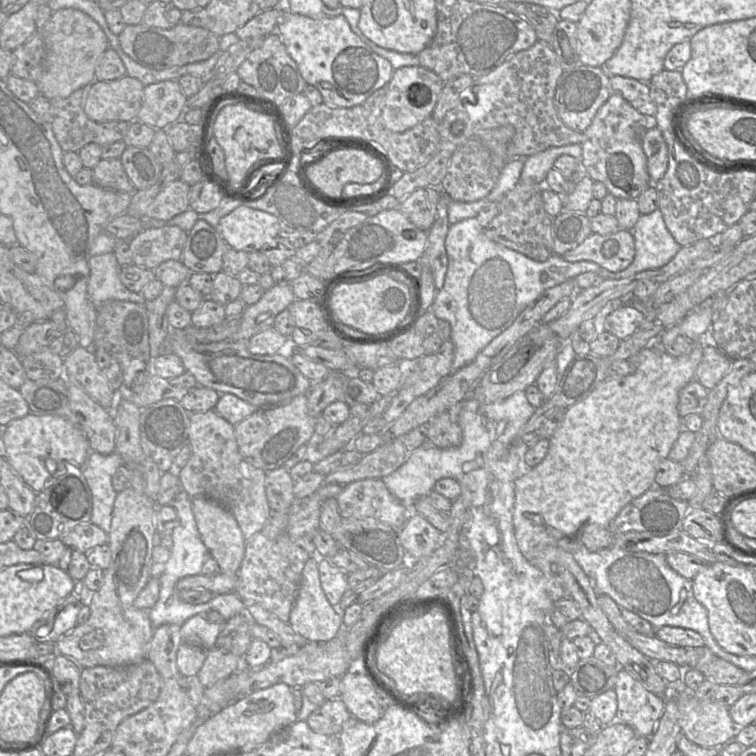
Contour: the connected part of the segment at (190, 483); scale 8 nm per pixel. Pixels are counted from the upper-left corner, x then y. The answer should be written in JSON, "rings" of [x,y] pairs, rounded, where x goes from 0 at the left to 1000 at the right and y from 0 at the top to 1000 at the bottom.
{"rings":[[[284,542],[251,546],[249,587],[253,603],[237,627],[242,647],[253,659],[275,657],[299,671],[315,690],[324,714],[331,713],[360,679],[351,647],[353,624],[324,608],[315,594],[311,565]]]}

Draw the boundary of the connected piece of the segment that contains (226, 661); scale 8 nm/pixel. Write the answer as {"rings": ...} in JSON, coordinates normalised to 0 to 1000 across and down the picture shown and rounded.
{"rings":[[[284,854],[274,861],[272,873],[261,892],[261,898],[271,910],[276,910],[307,893],[320,880],[321,869]]]}

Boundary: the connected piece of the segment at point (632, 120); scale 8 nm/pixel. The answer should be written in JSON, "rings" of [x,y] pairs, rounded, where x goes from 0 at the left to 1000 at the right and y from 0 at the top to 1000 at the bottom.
{"rings":[[[810,122],[787,151],[782,164],[771,173],[772,185],[769,189],[771,228],[784,239],[798,242],[813,262],[843,265],[857,246],[864,245],[856,226],[856,210],[849,196],[851,179],[860,168],[866,168],[861,167],[860,156],[840,144],[820,123]]]}

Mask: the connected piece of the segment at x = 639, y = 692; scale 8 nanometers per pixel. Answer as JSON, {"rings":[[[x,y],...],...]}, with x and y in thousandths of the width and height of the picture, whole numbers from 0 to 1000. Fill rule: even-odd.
{"rings":[[[823,884],[811,911],[817,927],[815,952],[832,959],[843,974],[860,976],[876,947],[881,925],[857,914]]]}

